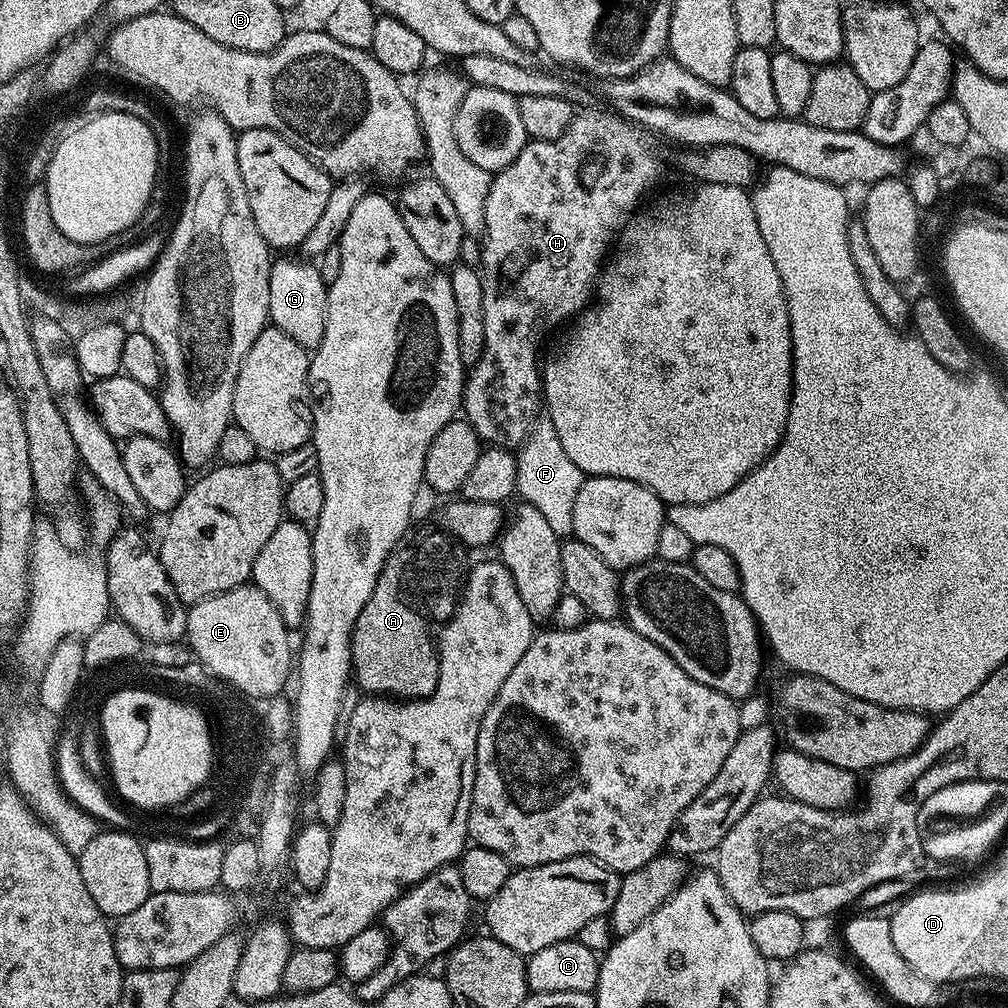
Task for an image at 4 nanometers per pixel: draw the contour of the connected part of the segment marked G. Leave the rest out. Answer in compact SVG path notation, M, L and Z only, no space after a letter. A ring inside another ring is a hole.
M304 258L279 260L270 270L270 306L268 319L271 327L282 330L298 346L305 350L315 350L322 342L328 317L328 285L322 282L320 269L315 263Z

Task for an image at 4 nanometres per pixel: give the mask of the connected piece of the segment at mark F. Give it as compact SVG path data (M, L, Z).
M547 418L537 419L524 443L516 452L518 478L516 479L516 496L523 503L534 506L534 510L542 513L546 523L554 529L554 534L562 538L573 535L574 502L578 499L578 490L582 490L586 473L562 450L562 441L558 439L558 430L554 430L554 422Z

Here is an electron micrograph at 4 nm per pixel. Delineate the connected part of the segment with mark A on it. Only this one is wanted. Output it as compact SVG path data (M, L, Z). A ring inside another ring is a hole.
M435 530L436 532L428 532L425 536L417 538L413 544L404 542L397 547L395 552L391 552L386 558L386 562L382 566L382 570L378 574L378 582L374 582L374 594L370 594L370 598L366 602L366 606L362 606L362 614L358 614L358 622L352 631L352 676L354 684L364 691L364 694L371 694L376 698L403 698L404 700L424 700L427 696L432 696L434 690L438 686L438 674L440 673L440 654L437 645L434 643L434 636L428 633L428 624L424 620L440 620L439 622L447 622L451 620L453 612L456 610L457 601L452 600L451 588L459 589L465 583L466 573L469 571L469 561L464 561L466 549L463 544L452 539L447 532L443 530Z

